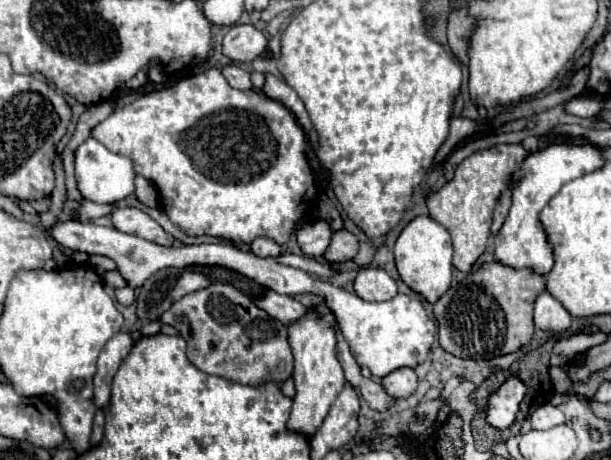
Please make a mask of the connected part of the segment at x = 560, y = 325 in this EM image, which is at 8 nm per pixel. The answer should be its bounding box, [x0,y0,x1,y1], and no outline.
[534,292,572,332]

